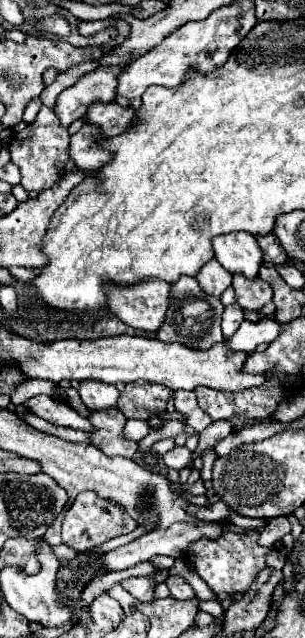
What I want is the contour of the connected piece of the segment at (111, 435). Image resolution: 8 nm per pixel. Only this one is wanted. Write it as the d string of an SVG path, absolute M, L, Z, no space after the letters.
M118 408L102 410L98 414L92 412L88 420L96 428L96 432L90 434L92 444L96 444L107 456L134 458L138 444L124 437L123 428L126 424L126 416Z

